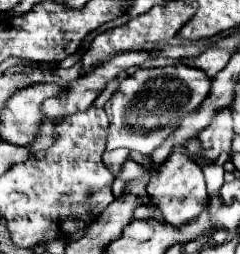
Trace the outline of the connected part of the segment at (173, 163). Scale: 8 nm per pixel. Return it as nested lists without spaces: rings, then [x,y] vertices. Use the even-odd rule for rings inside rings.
[[[179,151],[171,153],[169,159],[161,165],[159,175],[155,179],[151,179],[151,183],[147,185],[147,193],[153,197],[153,203],[157,203],[165,223],[169,223],[173,227],[181,227],[181,225],[193,221],[207,207],[207,201],[209,201],[201,165],[197,161],[193,161],[187,153],[179,153]]]

